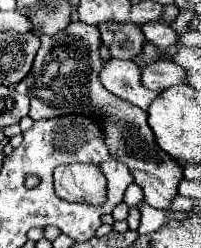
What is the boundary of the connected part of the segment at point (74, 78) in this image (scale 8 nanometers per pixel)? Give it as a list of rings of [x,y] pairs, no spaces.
[[[71,22],[67,32],[59,36],[41,36],[41,48],[35,56],[29,76],[17,84],[17,92],[31,98],[29,116],[33,120],[55,118],[63,114],[93,114],[103,122],[107,144],[111,144],[111,156],[129,166],[135,182],[143,188],[145,202],[159,210],[171,210],[173,198],[179,194],[179,182],[183,180],[183,168],[171,164],[171,158],[155,144],[155,136],[147,124],[147,112],[111,96],[99,82],[99,30],[83,22]]]

